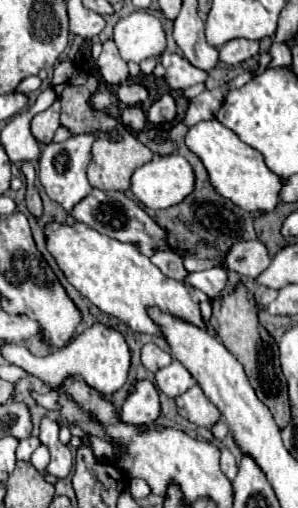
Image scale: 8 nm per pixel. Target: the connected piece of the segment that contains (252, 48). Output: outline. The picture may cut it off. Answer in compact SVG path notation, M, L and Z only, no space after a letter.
M235 38L235 40L229 40L227 44L223 44L219 48L219 60L229 64L229 66L235 66L235 64L241 64L241 62L253 58L257 52L259 52L257 40Z

